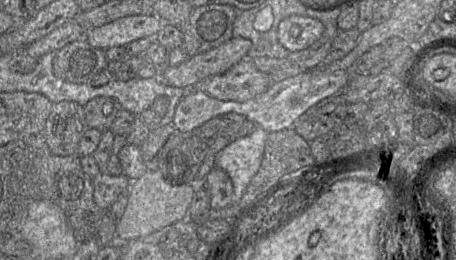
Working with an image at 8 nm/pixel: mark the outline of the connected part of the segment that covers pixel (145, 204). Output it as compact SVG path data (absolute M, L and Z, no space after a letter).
M147 170L143 176L131 182L127 206L116 224L117 241L128 242L139 239L187 219L195 190L194 184L172 184L159 170Z

